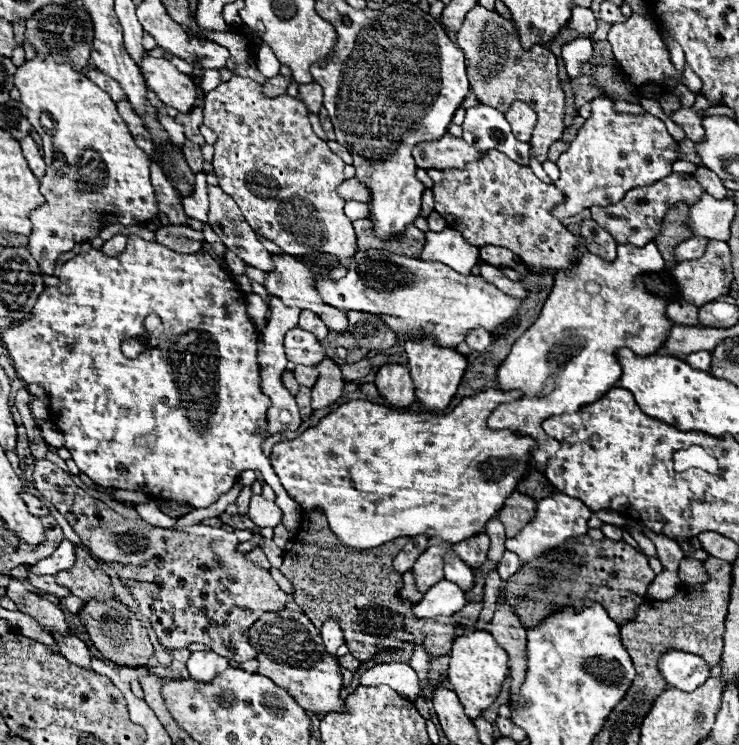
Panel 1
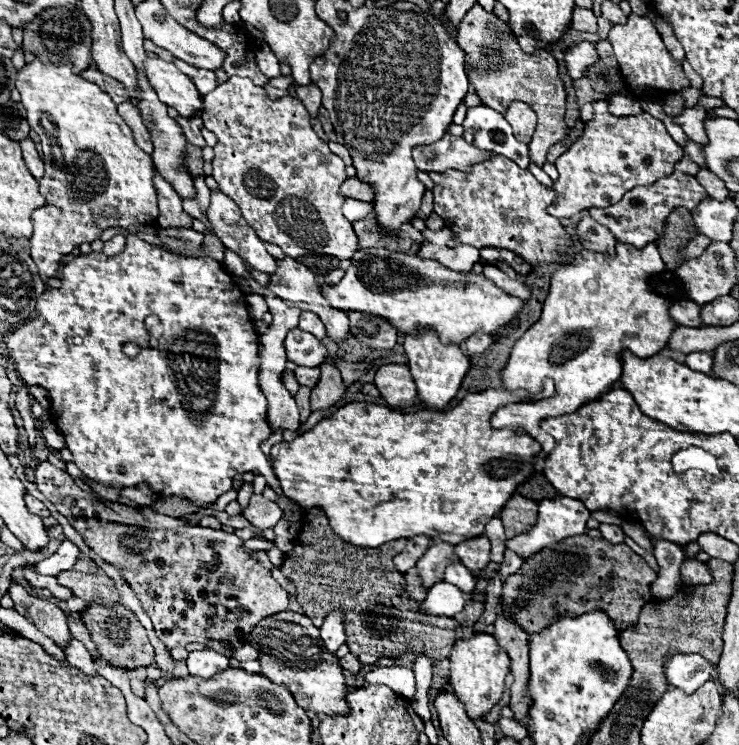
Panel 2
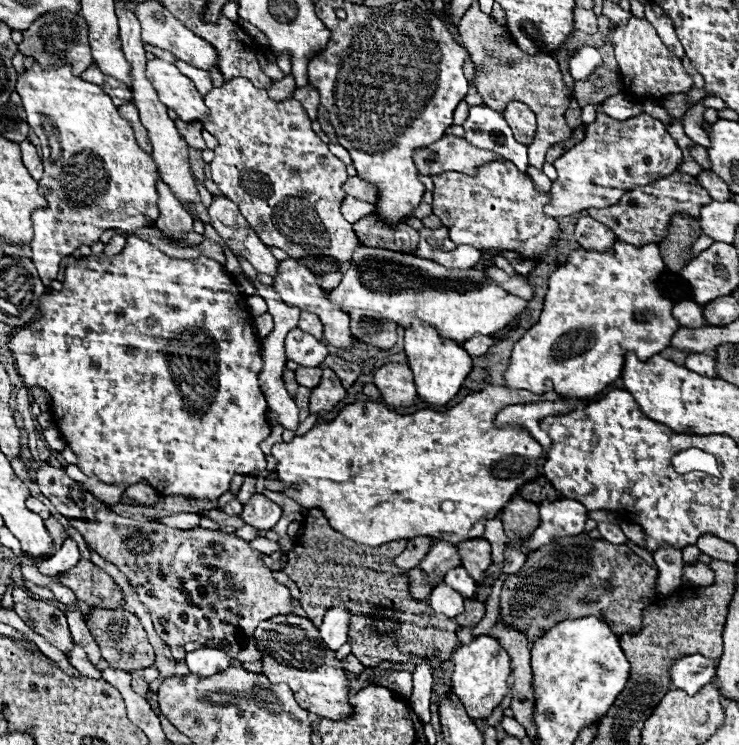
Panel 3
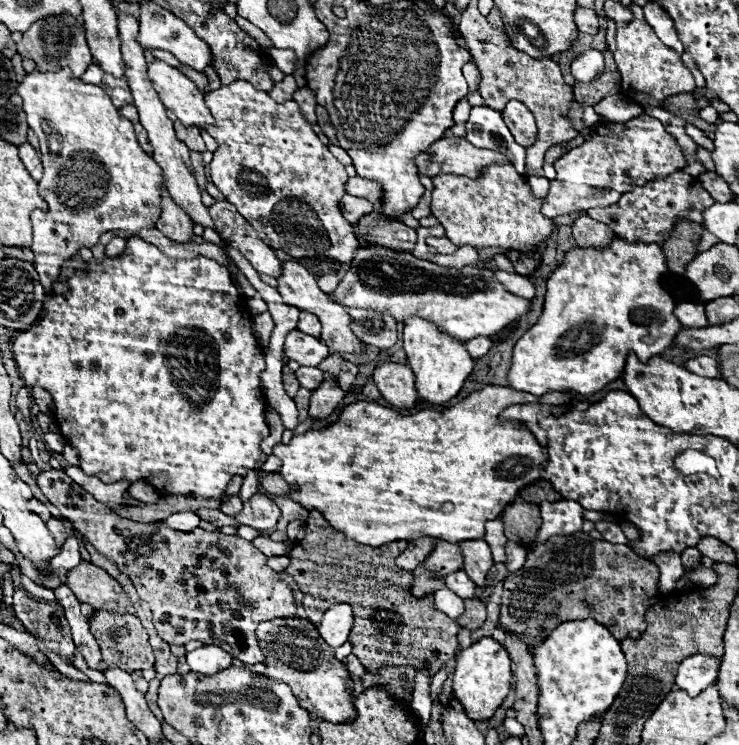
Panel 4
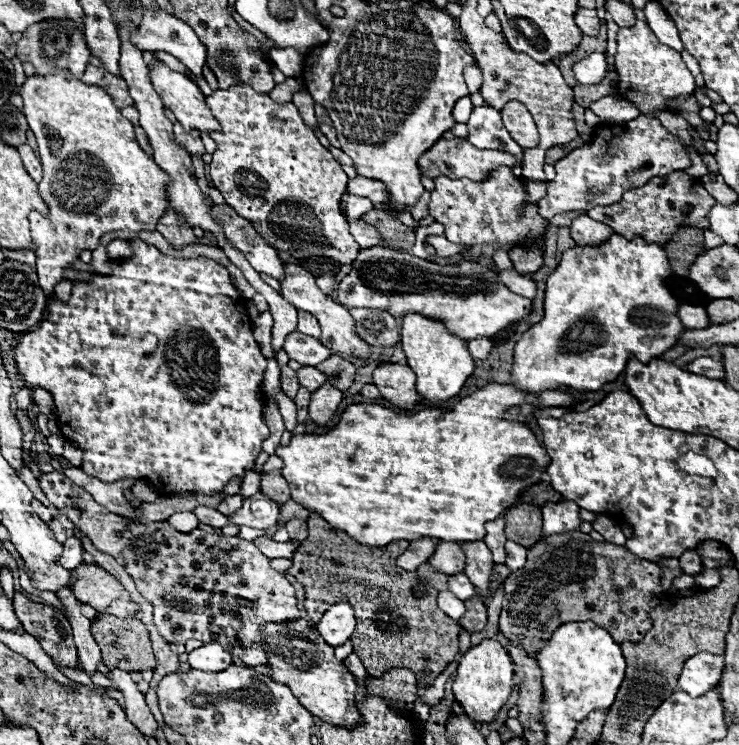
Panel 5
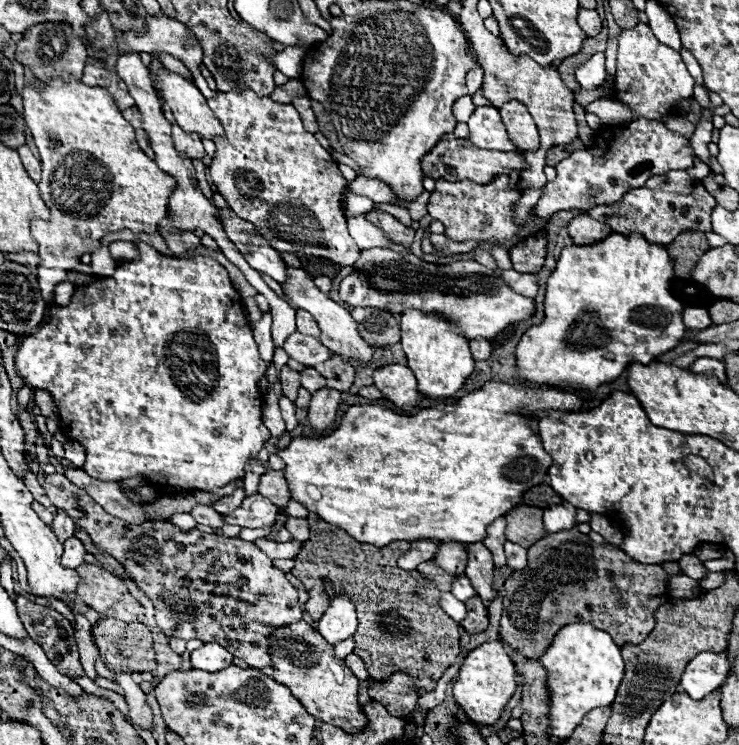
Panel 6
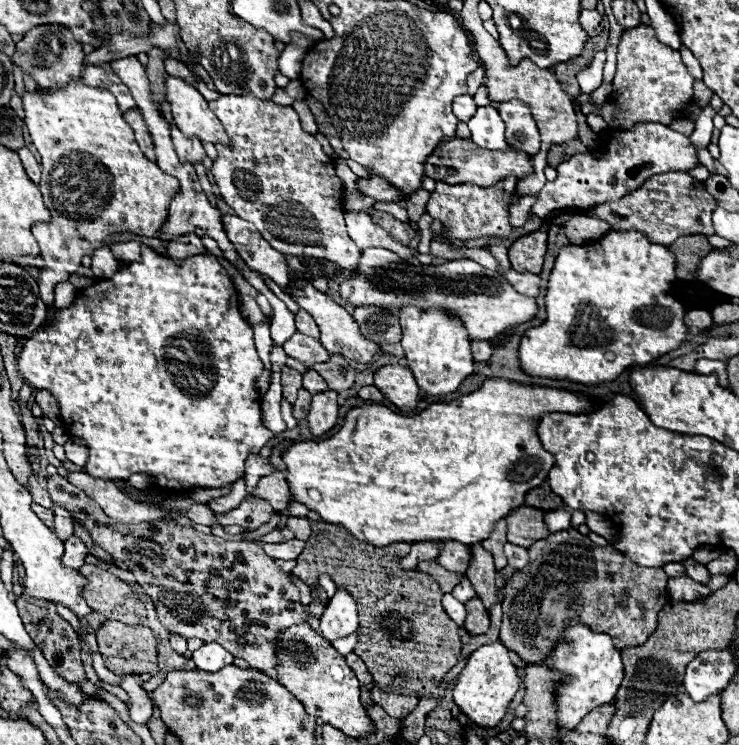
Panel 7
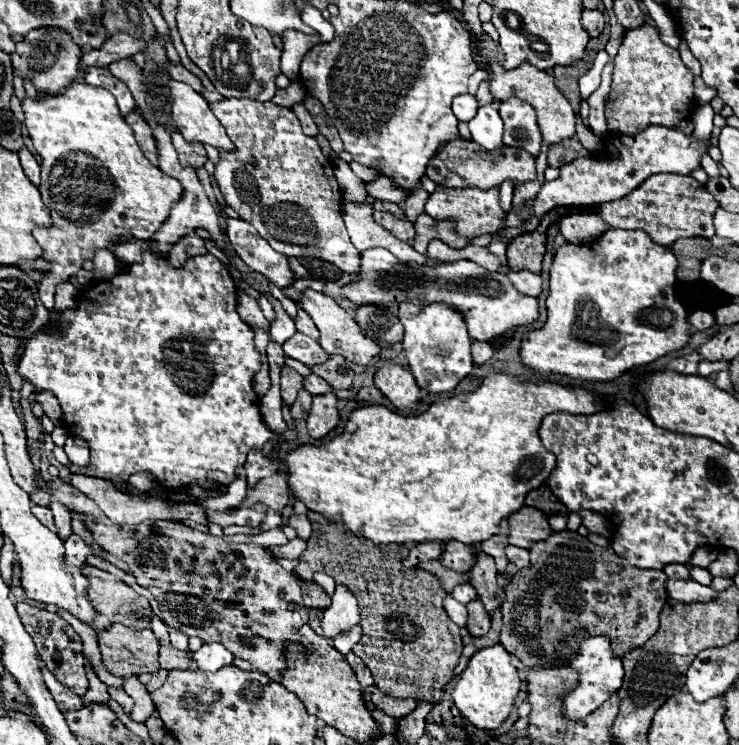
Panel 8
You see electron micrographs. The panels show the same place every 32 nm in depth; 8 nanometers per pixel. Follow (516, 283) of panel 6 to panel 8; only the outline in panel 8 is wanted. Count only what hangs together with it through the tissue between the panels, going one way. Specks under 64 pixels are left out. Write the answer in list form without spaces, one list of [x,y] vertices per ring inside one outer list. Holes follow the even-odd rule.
[[[522,270],[522,272],[510,272],[508,278],[518,288],[518,292],[522,292],[526,296],[540,296],[540,292],[542,292],[540,274],[532,274],[532,272]]]

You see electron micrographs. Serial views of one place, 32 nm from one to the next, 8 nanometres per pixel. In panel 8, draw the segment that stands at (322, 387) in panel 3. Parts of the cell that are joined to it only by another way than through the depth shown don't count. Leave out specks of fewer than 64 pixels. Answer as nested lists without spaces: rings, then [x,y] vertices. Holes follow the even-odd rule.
[[[324,394],[324,396],[314,396],[310,414],[306,418],[308,424],[308,434],[318,440],[324,438],[328,432],[332,432],[340,422],[338,410],[336,410],[336,396],[334,394]]]

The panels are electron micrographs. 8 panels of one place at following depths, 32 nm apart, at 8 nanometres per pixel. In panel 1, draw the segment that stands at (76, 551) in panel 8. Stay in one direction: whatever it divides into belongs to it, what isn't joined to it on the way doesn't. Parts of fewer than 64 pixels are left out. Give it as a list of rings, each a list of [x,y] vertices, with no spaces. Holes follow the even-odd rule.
[[[62,540],[52,556],[48,556],[48,558],[44,558],[28,568],[38,576],[56,576],[62,570],[70,570],[74,560],[76,560],[74,544],[70,540]]]

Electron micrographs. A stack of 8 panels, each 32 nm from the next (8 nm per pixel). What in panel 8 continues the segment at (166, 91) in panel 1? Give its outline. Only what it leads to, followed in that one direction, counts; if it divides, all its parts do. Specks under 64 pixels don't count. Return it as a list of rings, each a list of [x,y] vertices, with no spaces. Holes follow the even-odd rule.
[[[170,80],[170,94],[172,94],[172,118],[176,120],[178,130],[182,132],[184,140],[200,142],[202,146],[210,144],[220,150],[234,150],[230,138],[226,136],[222,124],[208,108],[208,102],[194,92],[188,84]]]

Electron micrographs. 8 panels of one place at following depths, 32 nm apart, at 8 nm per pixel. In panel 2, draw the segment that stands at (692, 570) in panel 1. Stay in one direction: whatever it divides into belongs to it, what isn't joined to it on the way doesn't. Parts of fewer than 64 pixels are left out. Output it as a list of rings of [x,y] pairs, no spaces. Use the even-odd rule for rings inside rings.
[[[684,560],[682,562],[682,580],[688,584],[710,584],[710,572],[704,562],[698,560]]]

